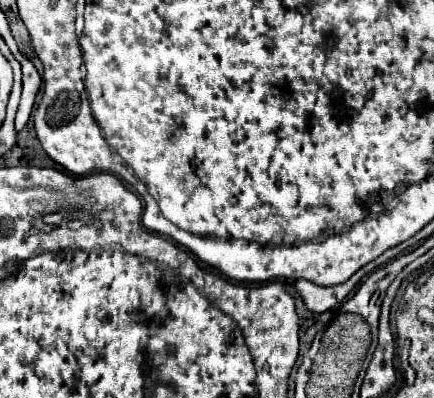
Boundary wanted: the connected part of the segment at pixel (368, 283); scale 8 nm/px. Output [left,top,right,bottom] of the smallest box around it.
[342,251,418,333]

